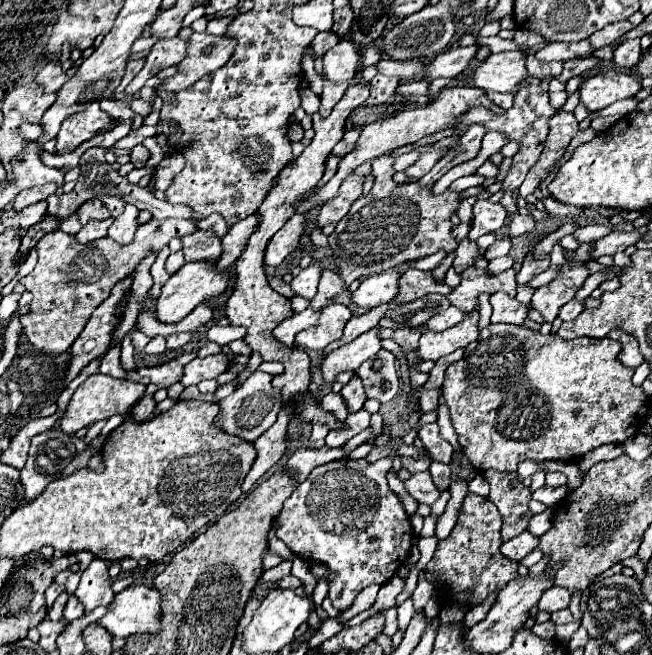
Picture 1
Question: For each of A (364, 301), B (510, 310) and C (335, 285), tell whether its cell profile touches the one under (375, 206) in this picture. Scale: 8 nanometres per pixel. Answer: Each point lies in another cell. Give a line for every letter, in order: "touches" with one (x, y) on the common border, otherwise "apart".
A: touches (377, 274)
B: apart
C: touches (342, 281)

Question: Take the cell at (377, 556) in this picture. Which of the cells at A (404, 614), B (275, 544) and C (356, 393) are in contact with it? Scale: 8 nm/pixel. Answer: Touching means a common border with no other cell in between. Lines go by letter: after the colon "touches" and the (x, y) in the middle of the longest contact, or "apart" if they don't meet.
A: apart
B: touches (282, 540)
C: apart

